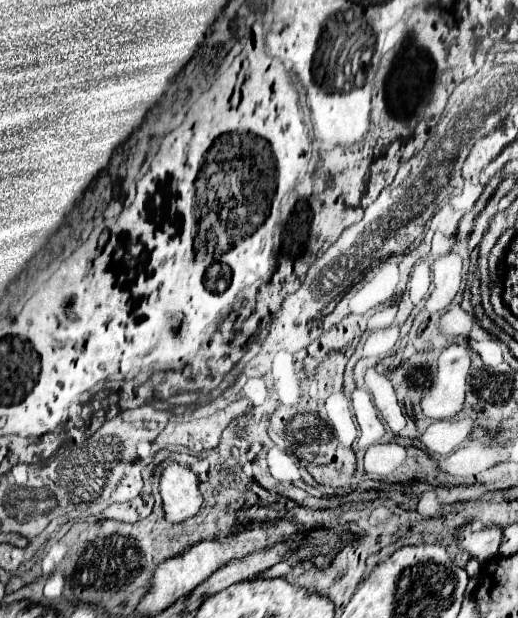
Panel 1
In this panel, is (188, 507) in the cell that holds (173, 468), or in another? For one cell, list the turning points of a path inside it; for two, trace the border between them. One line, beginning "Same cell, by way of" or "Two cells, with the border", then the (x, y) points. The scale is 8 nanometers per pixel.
Same cell, by way of (177, 488)

